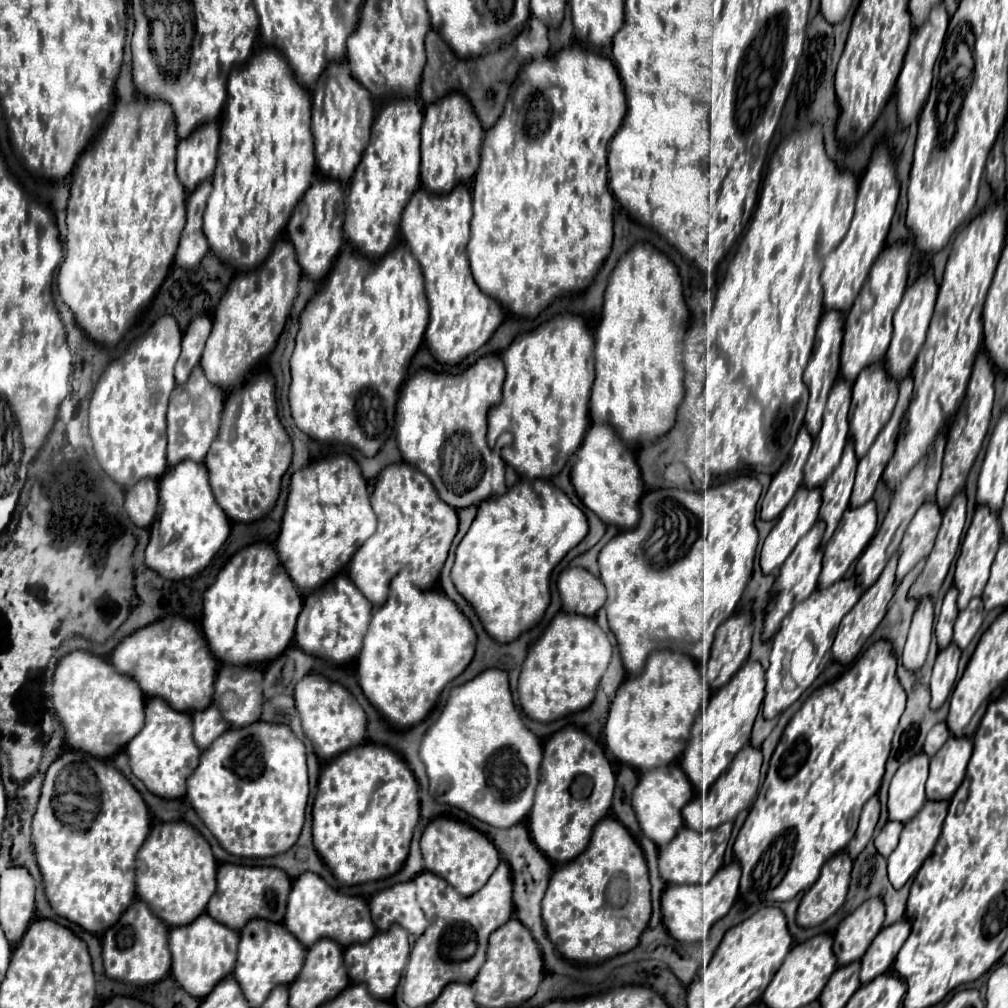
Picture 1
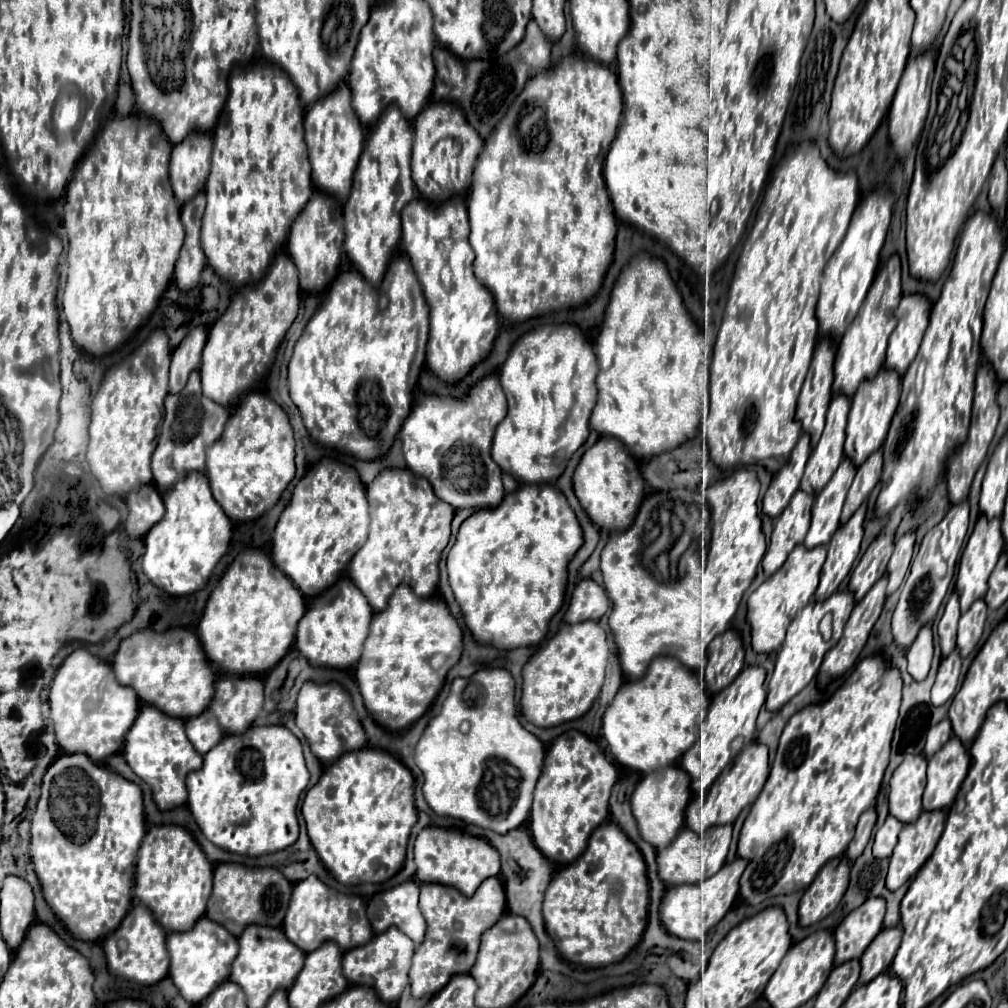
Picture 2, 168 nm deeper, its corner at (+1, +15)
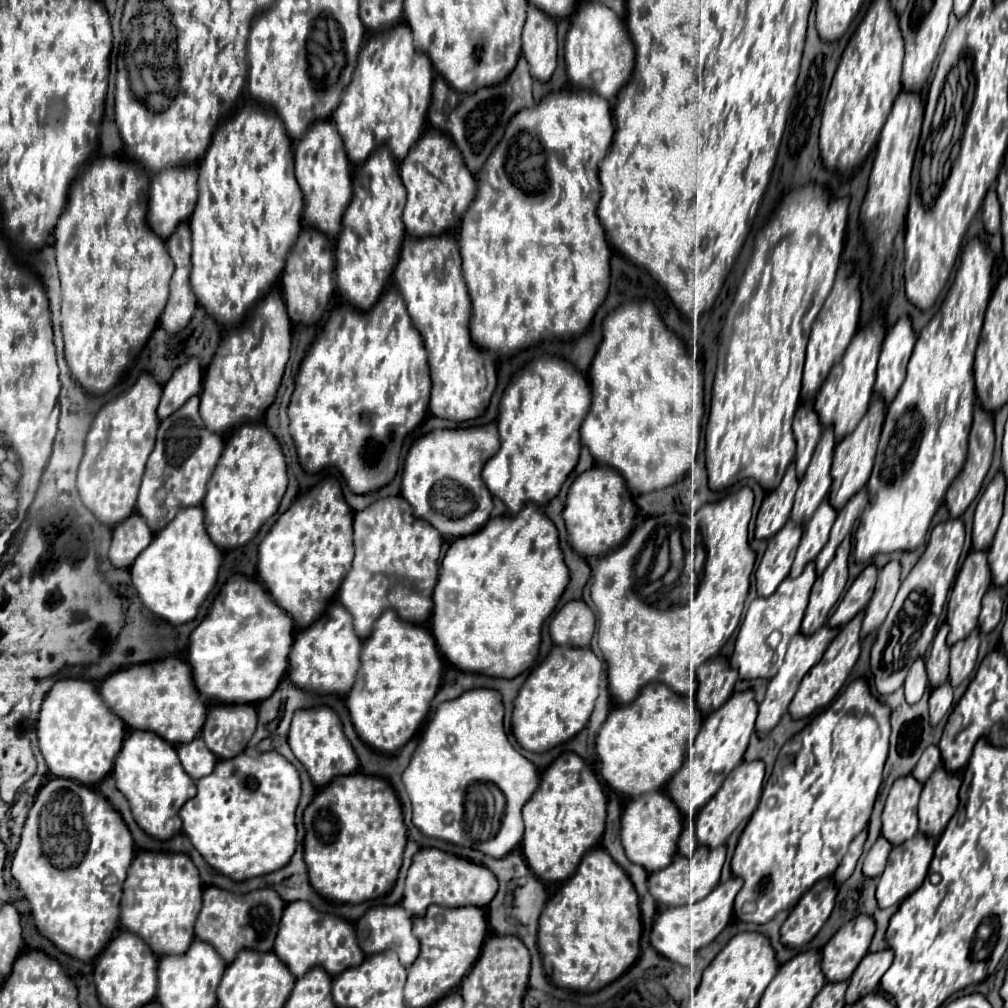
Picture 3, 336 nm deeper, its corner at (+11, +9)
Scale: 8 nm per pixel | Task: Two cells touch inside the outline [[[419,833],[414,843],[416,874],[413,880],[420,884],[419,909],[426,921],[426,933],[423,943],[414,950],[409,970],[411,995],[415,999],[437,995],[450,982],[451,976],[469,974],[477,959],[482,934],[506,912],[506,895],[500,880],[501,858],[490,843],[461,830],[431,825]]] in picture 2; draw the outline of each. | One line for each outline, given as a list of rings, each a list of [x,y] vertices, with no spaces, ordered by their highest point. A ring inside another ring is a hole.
[[[427,826],[419,832],[414,843],[414,863],[417,884],[440,884],[453,887],[466,897],[473,897],[484,880],[490,877],[501,878],[501,858],[498,851],[482,838],[461,830],[449,830]]]
[[[496,877],[484,880],[473,897],[466,897],[457,889],[445,885],[420,884],[419,909],[426,921],[426,933],[423,943],[414,950],[412,965],[409,970],[411,995],[415,999],[437,995],[447,982],[450,982],[451,976],[469,974],[477,959],[482,934],[491,929],[491,926],[494,926],[506,912],[506,895],[503,883]]]

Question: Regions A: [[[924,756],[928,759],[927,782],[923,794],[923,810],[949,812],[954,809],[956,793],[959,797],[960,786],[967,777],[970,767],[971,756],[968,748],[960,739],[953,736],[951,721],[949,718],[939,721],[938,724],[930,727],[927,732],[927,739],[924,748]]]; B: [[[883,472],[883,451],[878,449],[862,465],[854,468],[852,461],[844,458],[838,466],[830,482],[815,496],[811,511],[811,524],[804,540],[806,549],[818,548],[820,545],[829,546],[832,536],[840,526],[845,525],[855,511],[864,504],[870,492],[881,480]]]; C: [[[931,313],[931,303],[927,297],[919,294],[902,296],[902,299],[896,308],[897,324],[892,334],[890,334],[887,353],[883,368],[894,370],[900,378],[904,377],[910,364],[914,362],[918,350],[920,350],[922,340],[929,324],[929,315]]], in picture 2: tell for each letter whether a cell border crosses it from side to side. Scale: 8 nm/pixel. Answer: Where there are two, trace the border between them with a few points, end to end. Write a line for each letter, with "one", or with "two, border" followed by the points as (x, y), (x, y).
A: two, border (952, 735), (940, 748), (928, 759)
B: two, border (857, 468), (842, 505), (839, 516), (840, 525)
C: one

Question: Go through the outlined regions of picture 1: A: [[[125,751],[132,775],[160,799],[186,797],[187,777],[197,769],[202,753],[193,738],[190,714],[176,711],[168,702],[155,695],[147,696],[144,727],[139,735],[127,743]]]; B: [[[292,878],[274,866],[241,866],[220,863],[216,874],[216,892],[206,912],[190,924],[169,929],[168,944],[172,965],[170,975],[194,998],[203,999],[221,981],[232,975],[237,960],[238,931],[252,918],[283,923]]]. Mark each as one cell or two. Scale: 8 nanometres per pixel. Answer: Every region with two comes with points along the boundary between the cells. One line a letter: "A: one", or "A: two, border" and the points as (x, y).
A: one
B: two, border (206, 910), (218, 921), (237, 931)

